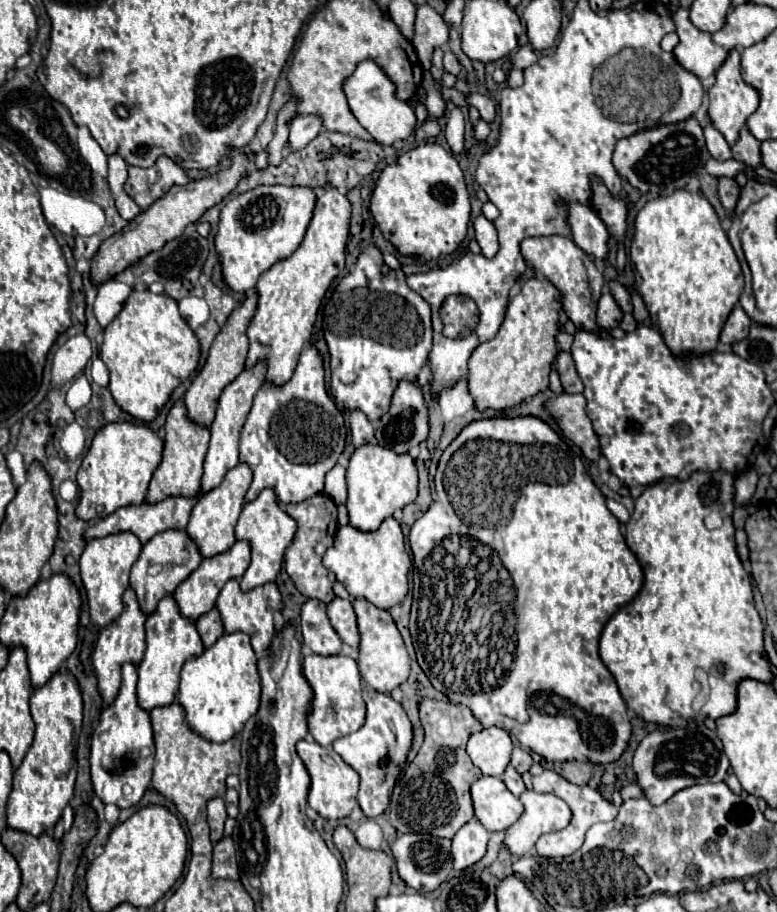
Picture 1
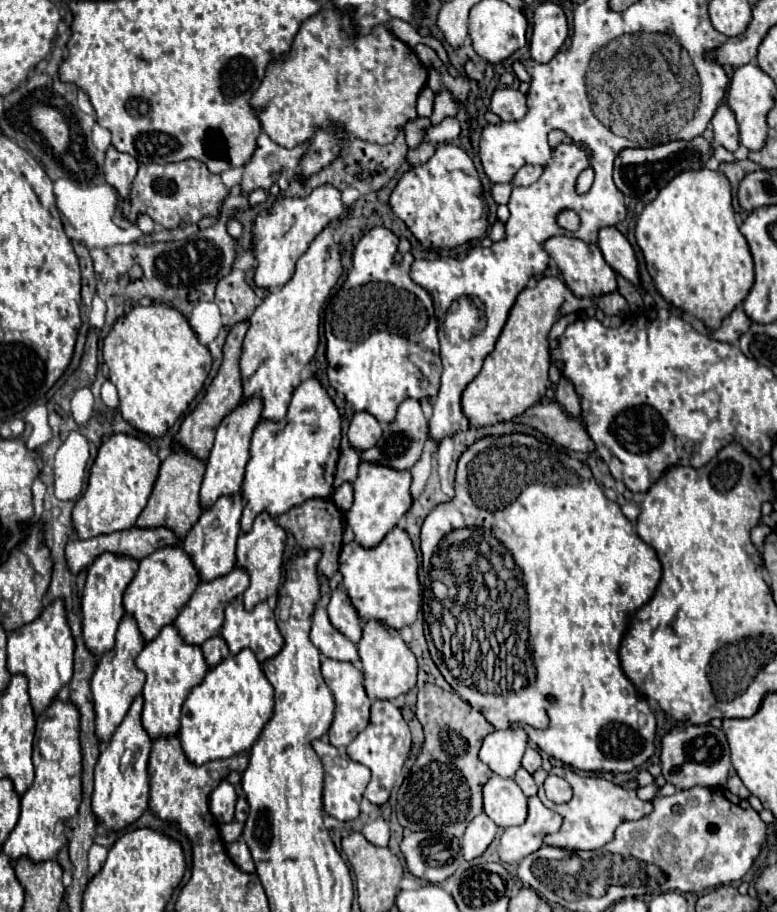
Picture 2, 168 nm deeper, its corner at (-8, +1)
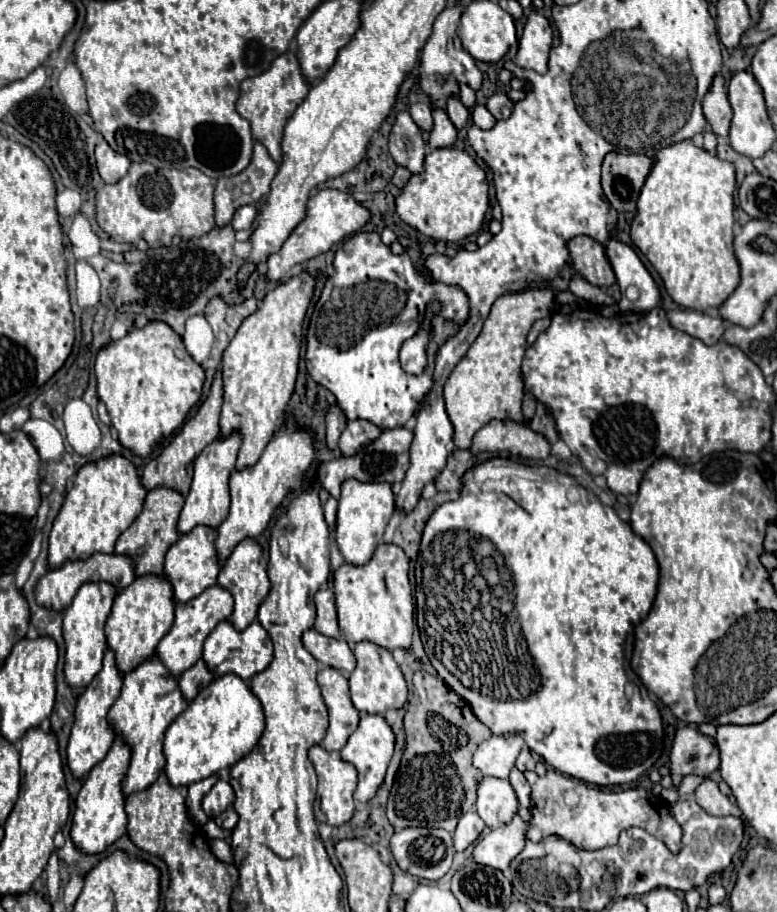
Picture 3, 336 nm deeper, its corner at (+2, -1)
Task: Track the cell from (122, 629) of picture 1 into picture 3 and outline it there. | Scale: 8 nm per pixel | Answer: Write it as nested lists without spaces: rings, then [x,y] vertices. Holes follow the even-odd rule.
[[[108,650],[104,654],[104,666],[102,666],[102,670],[88,684],[88,688],[78,696],[78,704],[76,704],[76,712],[74,712],[74,724],[72,724],[72,732],[70,732],[68,746],[66,746],[68,768],[70,768],[72,776],[78,778],[78,780],[84,780],[88,776],[88,772],[100,760],[104,760],[106,752],[110,750],[110,746],[114,742],[114,732],[112,732],[110,724],[106,722],[106,716],[108,716],[112,704],[116,702],[120,690],[122,690],[122,674],[120,674],[120,670],[116,666],[114,652]]]

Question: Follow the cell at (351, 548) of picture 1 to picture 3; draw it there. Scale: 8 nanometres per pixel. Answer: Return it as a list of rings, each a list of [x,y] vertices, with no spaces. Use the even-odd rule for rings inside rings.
[[[382,544],[366,566],[344,564],[334,572],[336,606],[340,606],[340,630],[346,642],[374,642],[386,650],[408,650],[414,632],[414,602],[408,582],[408,558],[400,546]]]

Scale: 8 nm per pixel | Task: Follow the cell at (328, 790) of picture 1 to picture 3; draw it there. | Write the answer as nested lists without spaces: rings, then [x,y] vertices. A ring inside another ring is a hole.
[[[312,746],[308,752],[318,774],[320,808],[330,826],[346,824],[354,814],[352,792],[356,788],[356,770],[344,762],[338,752],[326,752],[322,746]]]

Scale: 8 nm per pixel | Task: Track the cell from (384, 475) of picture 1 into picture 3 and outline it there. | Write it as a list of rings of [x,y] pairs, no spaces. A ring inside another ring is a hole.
[[[346,480],[342,484],[342,496],[338,500],[338,518],[336,518],[336,546],[342,552],[344,560],[352,566],[364,566],[374,550],[382,544],[382,534],[390,516],[394,514],[394,494],[390,484],[364,484],[358,480]]]

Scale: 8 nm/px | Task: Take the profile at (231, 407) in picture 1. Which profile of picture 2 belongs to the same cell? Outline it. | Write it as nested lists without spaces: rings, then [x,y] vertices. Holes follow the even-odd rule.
[[[252,396],[248,400],[242,400],[218,426],[216,430],[216,442],[206,462],[206,474],[200,490],[200,504],[202,508],[210,508],[220,496],[234,494],[240,490],[244,480],[244,468],[250,458],[250,438],[254,432],[254,426],[258,424],[262,414],[262,400],[260,396]]]

